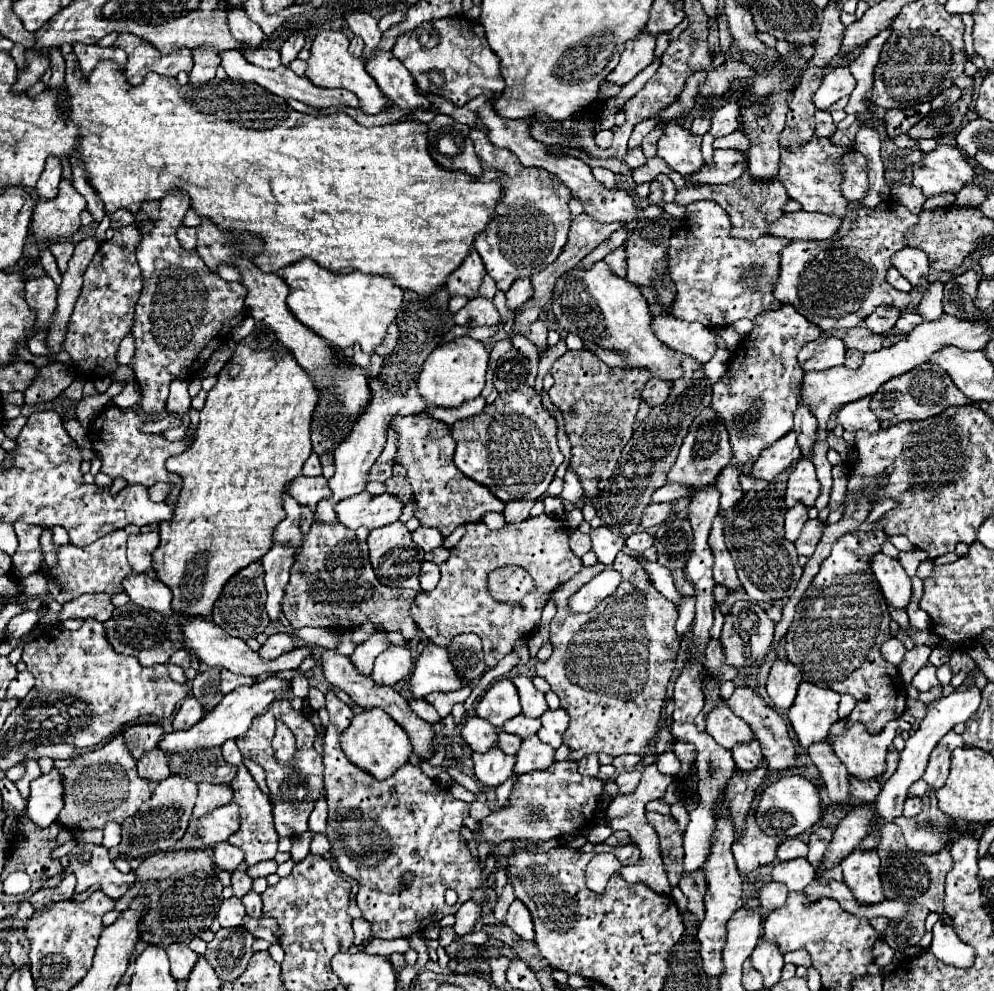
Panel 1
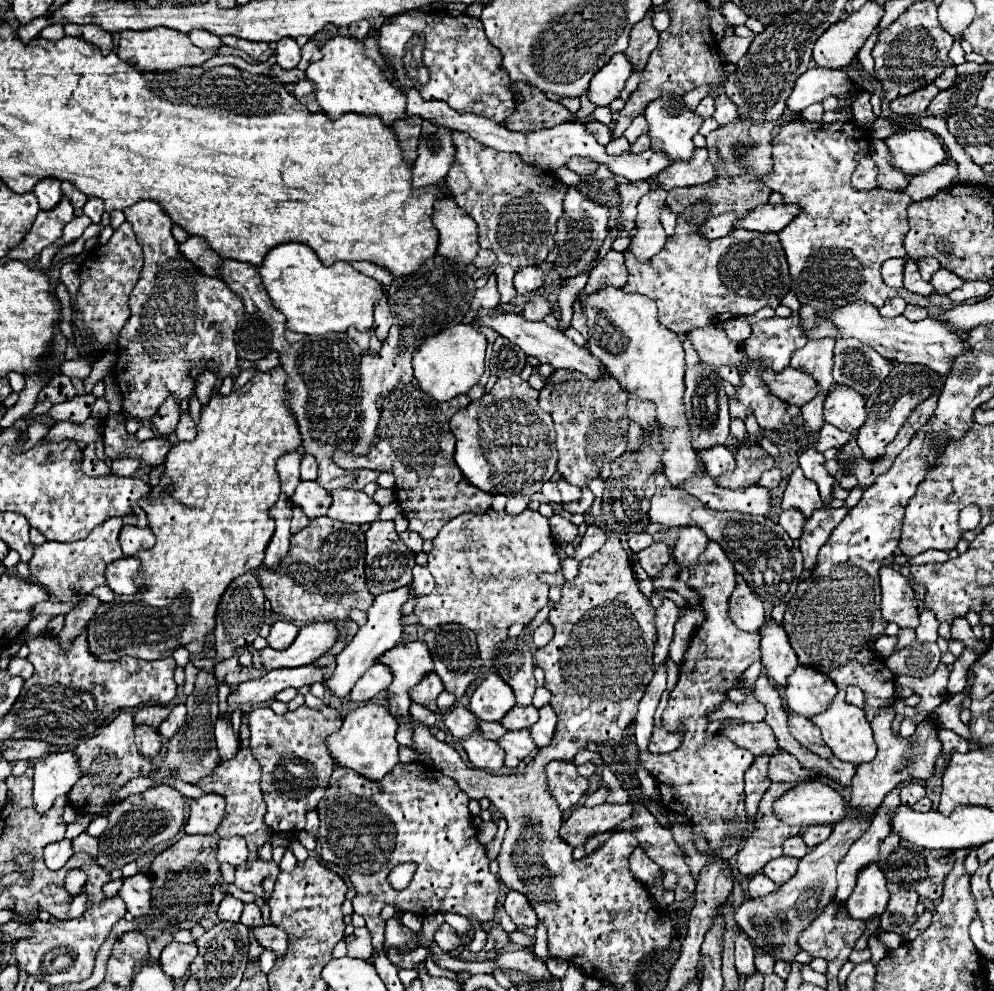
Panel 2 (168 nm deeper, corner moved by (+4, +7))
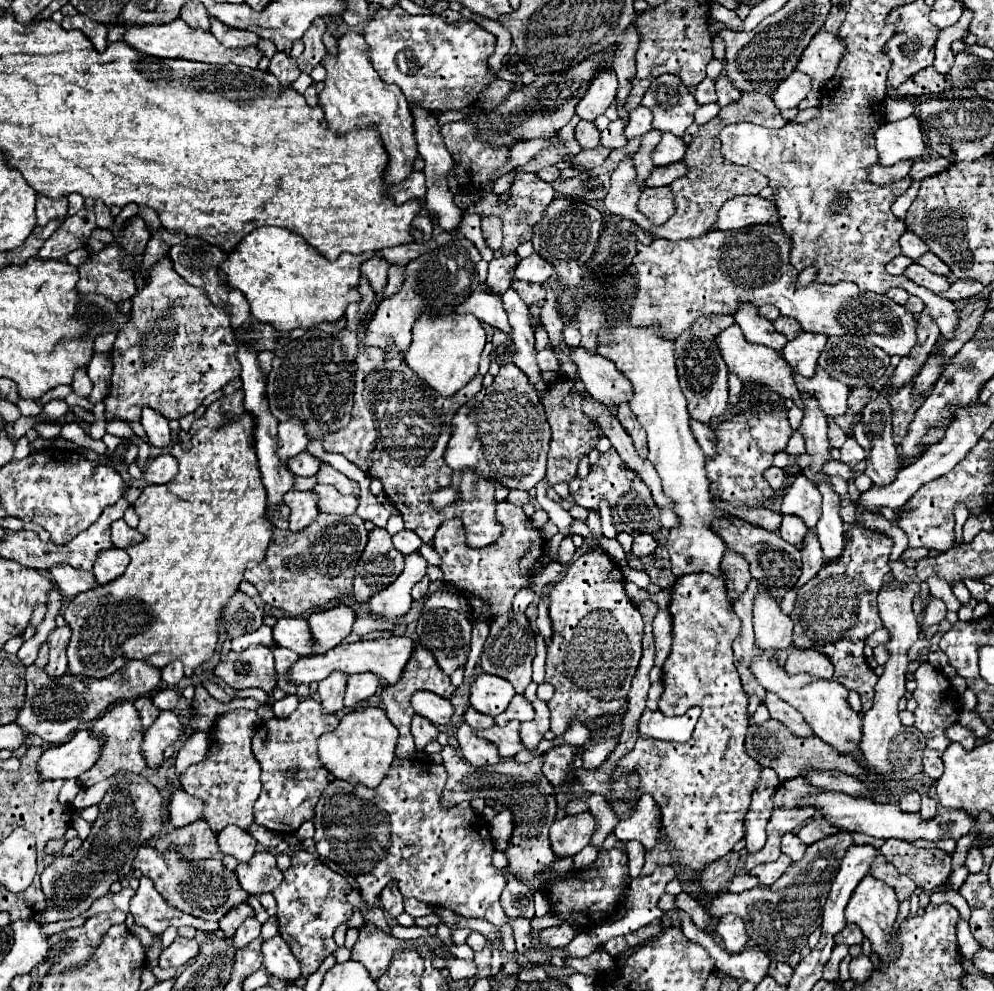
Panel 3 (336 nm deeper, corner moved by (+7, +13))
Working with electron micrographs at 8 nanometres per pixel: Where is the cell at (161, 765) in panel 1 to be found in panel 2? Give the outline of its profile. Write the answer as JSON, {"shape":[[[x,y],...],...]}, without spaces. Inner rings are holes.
{"shape":[[[141,725],[141,727],[135,727],[135,745],[141,751],[141,755],[155,759],[155,755],[161,749],[161,737],[159,737],[157,729]]]}

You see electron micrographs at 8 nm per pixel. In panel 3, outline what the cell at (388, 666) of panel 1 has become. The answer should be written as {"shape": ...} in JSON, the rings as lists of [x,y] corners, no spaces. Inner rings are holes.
{"shape":[[[358,673],[358,675],[350,675],[348,677],[348,687],[346,687],[346,697],[344,697],[344,705],[346,707],[354,707],[358,701],[364,701],[368,697],[372,697],[376,693],[380,679],[374,673]]]}

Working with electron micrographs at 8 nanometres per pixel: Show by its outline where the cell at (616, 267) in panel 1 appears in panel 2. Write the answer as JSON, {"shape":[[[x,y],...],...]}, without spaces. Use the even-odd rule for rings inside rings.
{"shape":[[[611,249],[589,273],[585,293],[593,293],[605,287],[623,287],[625,281],[627,281],[627,267],[623,263],[623,253]]]}

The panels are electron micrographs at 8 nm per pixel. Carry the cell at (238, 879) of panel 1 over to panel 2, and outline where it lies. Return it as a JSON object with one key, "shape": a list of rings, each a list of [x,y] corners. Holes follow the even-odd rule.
{"shape":[[[249,859],[243,865],[239,865],[235,869],[235,885],[241,891],[249,891],[261,899],[265,899],[265,889],[263,889],[263,881],[267,877],[271,877],[273,881],[277,881],[279,875],[279,865],[273,861],[263,861],[263,859]]]}

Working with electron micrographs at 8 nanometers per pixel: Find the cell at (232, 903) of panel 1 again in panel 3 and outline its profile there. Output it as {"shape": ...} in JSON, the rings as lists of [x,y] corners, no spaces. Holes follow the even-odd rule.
{"shape":[[[240,903],[240,905],[232,907],[232,909],[220,919],[220,929],[230,937],[230,935],[236,933],[238,925],[240,925],[246,917],[250,917],[250,915],[254,915],[252,907],[250,907],[248,903]]]}

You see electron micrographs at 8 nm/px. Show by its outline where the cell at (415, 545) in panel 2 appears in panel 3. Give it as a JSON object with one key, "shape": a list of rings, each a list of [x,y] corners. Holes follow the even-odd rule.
{"shape":[[[408,529],[396,533],[392,537],[392,541],[394,541],[394,547],[398,547],[400,553],[404,553],[404,555],[410,555],[410,553],[418,551],[418,547],[422,545],[422,539],[414,531],[408,531]]]}

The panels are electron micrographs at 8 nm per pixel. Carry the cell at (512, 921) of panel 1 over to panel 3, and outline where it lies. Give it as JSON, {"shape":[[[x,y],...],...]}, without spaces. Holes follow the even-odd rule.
{"shape":[[[514,877],[508,879],[508,885],[504,887],[500,895],[500,905],[510,919],[516,919],[516,917],[532,919],[534,917],[534,893],[528,885],[520,883]]]}

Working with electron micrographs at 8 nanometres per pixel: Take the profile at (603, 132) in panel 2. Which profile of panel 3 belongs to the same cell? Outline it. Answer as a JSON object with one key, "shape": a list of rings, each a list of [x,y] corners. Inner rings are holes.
{"shape":[[[580,121],[578,125],[576,125],[576,139],[578,139],[578,143],[580,143],[580,147],[582,149],[594,149],[594,147],[598,147],[600,145],[600,131],[598,131],[598,127],[594,125],[594,123],[590,123],[590,121]]]}

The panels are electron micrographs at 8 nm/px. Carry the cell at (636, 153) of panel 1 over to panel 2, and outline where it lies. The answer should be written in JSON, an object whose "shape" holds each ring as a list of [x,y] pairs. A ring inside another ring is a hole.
{"shape":[[[625,137],[613,139],[613,141],[607,145],[607,153],[609,153],[609,155],[613,155],[613,157],[619,157],[619,155],[629,153],[629,141],[627,141]]]}

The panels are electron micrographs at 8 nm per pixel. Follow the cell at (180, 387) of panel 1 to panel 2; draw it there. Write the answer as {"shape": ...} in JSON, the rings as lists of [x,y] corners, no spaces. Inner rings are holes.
{"shape":[[[169,397],[161,407],[159,411],[151,417],[151,425],[153,429],[161,435],[161,437],[169,437],[175,427],[179,423],[179,405],[175,403],[173,397]]]}

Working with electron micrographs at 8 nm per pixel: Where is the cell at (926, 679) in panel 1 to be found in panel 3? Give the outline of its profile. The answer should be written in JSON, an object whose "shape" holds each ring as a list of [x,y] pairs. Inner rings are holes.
{"shape":[[[922,663],[916,673],[914,673],[914,679],[918,683],[916,691],[914,691],[914,699],[918,703],[916,711],[914,711],[914,727],[918,731],[924,733],[926,737],[926,751],[924,751],[924,773],[932,779],[938,779],[942,773],[944,773],[944,765],[942,765],[942,755],[944,751],[948,749],[950,741],[946,739],[944,735],[944,729],[950,727],[952,723],[958,721],[960,717],[960,709],[957,707],[957,701],[952,691],[950,691],[950,681],[942,675],[940,669],[932,667],[930,663]]]}

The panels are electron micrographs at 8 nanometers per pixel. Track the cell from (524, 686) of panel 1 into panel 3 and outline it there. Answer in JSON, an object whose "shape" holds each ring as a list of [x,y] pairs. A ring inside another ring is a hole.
{"shape":[[[506,613],[506,617],[498,617],[494,625],[490,625],[490,635],[484,643],[484,651],[480,657],[480,665],[486,673],[508,679],[516,693],[522,695],[524,689],[532,683],[532,659],[534,659],[534,631],[524,613]]]}

